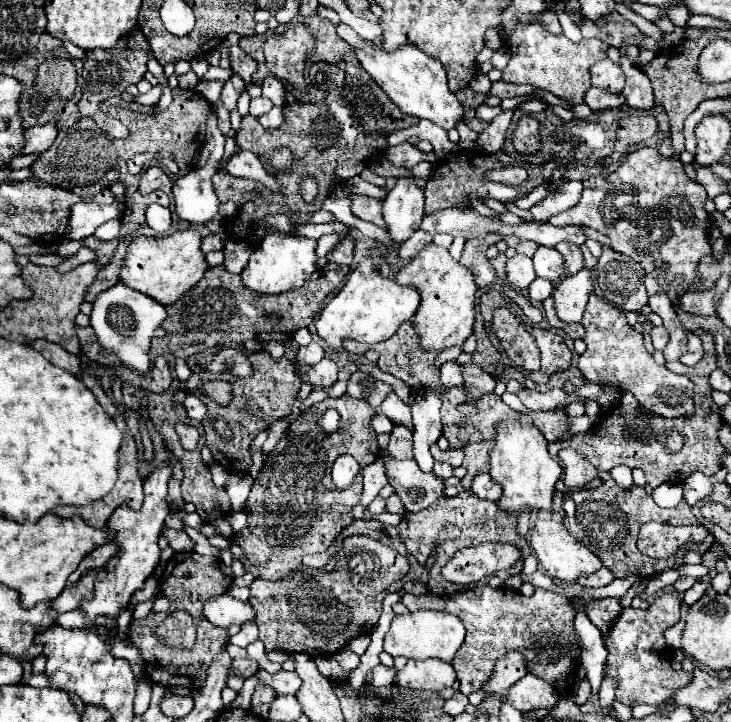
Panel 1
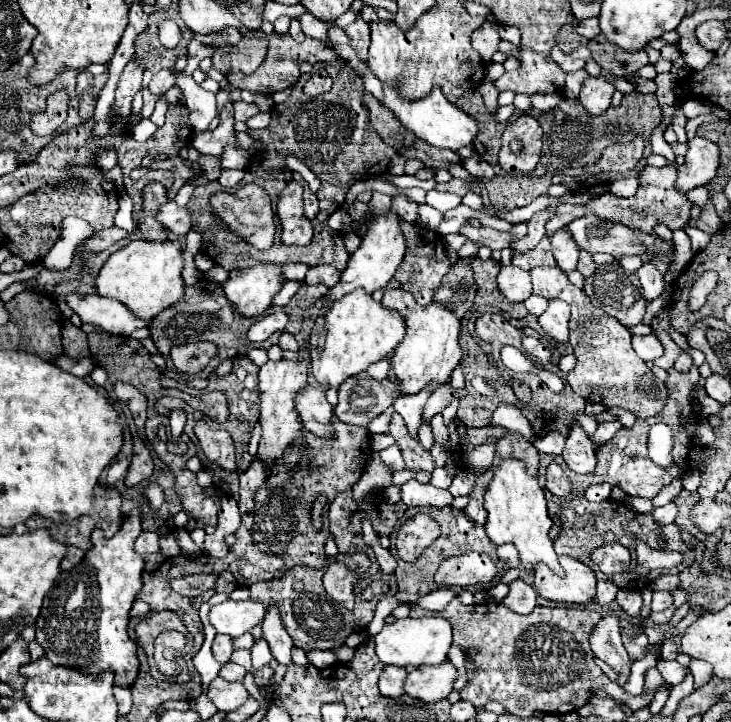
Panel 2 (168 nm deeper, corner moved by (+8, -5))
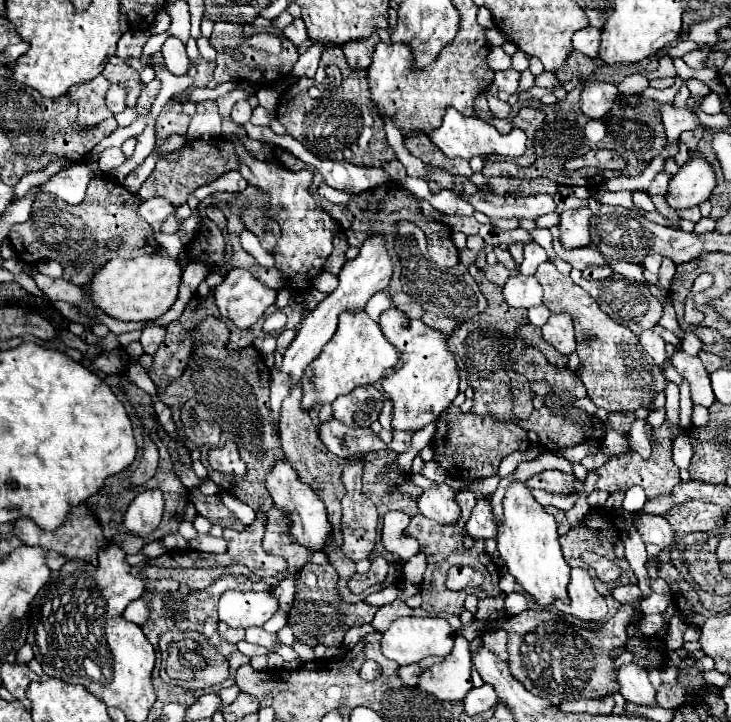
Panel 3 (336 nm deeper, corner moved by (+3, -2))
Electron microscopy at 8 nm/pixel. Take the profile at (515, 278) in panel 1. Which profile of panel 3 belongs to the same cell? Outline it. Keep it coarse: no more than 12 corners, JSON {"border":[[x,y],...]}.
{"border":[[535,276],[507,278],[503,296],[513,308],[541,304]]}

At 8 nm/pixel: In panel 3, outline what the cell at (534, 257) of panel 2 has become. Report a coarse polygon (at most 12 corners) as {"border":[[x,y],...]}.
{"border":[[551,228],[553,250],[573,268],[608,265],[589,246],[565,250],[559,242],[559,228]]}

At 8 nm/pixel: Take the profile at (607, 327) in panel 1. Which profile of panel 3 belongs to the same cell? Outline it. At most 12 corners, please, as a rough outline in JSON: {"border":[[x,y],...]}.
{"border":[[535,272],[543,304],[575,324],[579,378],[607,412],[665,390],[637,336],[561,274]]}

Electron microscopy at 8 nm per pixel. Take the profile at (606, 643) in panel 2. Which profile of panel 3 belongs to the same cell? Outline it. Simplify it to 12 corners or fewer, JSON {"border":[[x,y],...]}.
{"border":[[629,662],[617,674],[627,702],[655,702],[655,688],[643,666]]}

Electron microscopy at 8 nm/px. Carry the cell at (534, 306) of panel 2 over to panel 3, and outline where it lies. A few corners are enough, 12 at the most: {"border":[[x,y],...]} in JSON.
{"border":[[543,304],[529,308],[529,322],[543,326],[551,312]]}

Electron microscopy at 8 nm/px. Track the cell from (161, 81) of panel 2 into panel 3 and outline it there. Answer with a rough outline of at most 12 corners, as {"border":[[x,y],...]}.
{"border":[[159,78],[143,88],[137,108],[139,114],[151,110],[155,96],[161,90]]}

